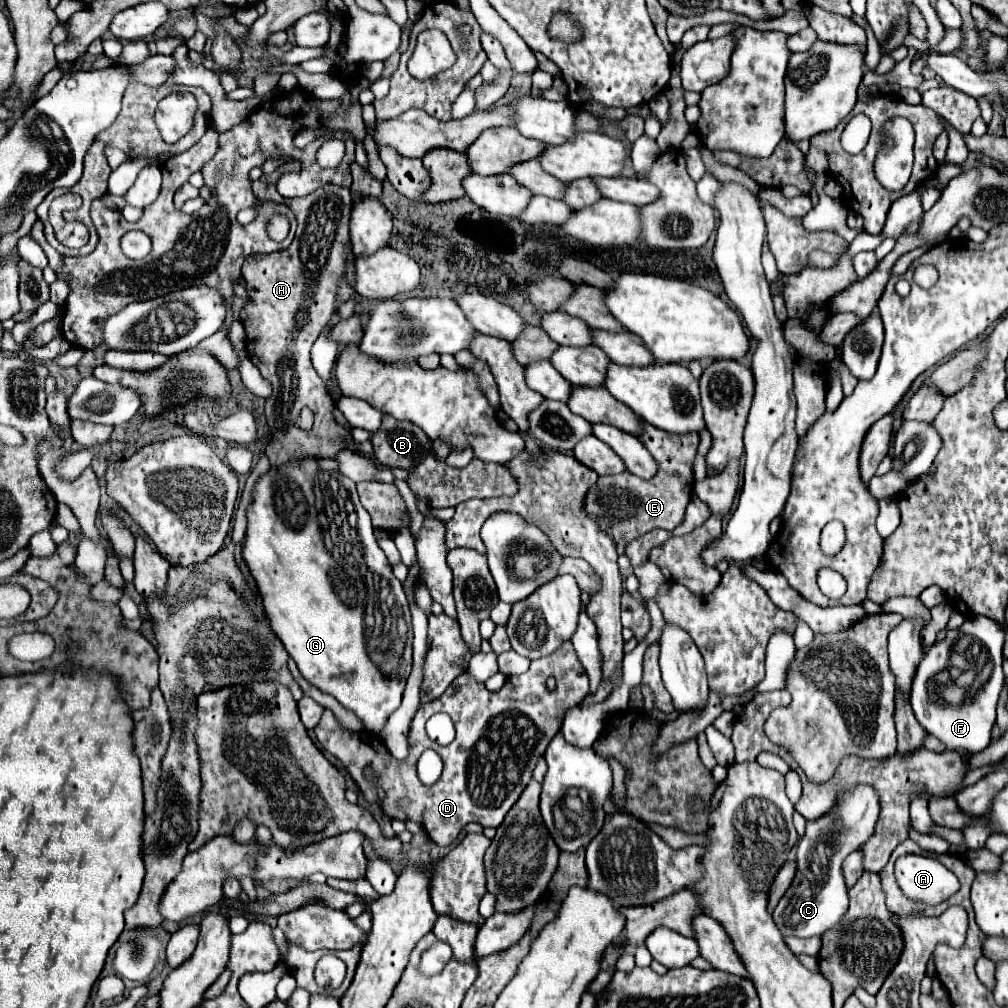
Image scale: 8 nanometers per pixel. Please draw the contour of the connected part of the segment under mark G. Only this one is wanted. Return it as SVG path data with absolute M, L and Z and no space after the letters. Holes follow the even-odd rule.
M304 458L300 462L288 462L286 466L282 464L280 468L270 468L254 484L246 520L242 558L256 582L272 630L278 634L306 680L352 710L362 720L364 730L380 734L388 716L400 706L412 670L412 618L402 582L392 574L392 566L374 538L370 514L360 502L356 483L338 472L338 462L334 458ZM354 507L360 518L358 544L364 562L352 562L356 552Z

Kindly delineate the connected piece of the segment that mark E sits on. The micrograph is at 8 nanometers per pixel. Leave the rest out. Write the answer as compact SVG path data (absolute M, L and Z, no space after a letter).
M644 422L644 430L640 434L640 440L646 444L646 448L652 456L660 458L660 474L656 474L652 480L640 480L638 476L634 476L630 472L622 472L618 476L600 476L598 482L586 492L586 498L584 498L584 508L586 508L588 518L594 520L600 526L600 530L610 534L614 544L618 544L618 542L628 544L654 528L674 530L682 522L686 506L692 498L692 490L690 490L690 480L694 484L692 462L696 456L696 448L700 444L700 436L698 434L666 434L664 430L658 430L654 426L646 426L646 422Z

